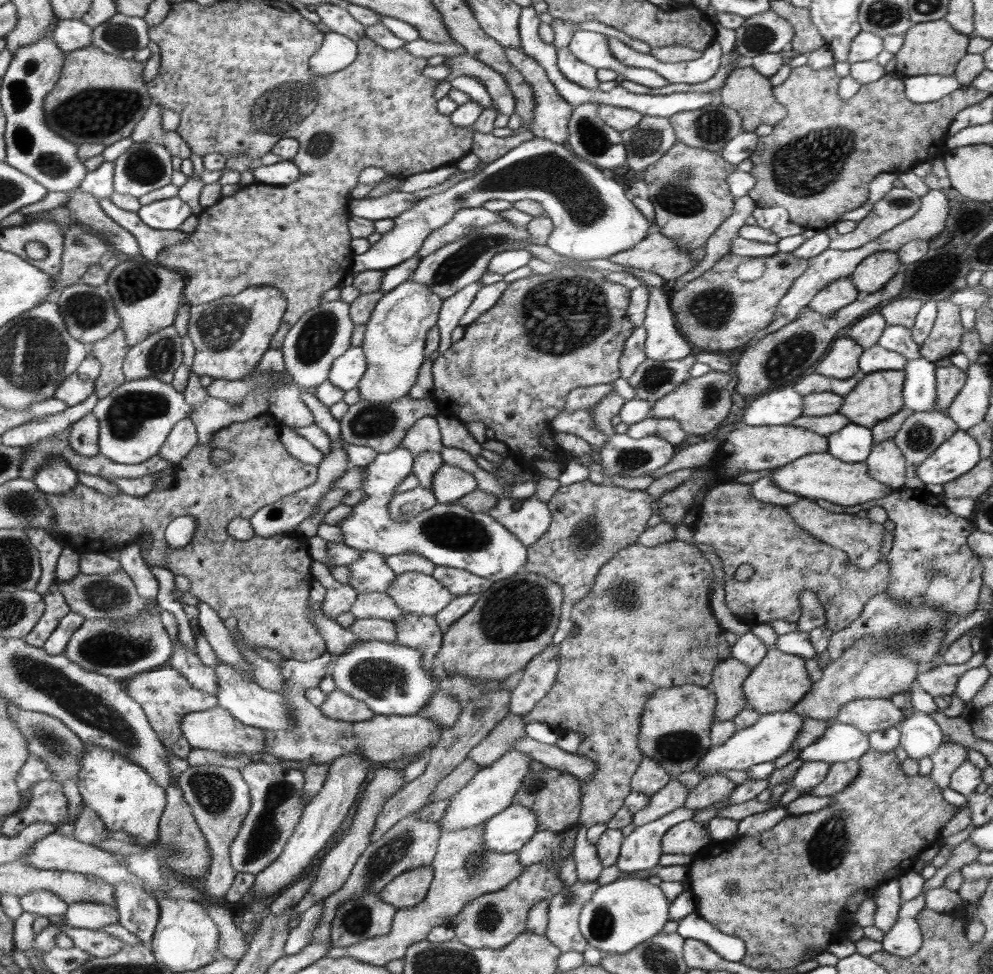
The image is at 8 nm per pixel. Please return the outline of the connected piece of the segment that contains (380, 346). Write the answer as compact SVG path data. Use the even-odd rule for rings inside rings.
M411 279L402 282L391 292L383 294L372 311L368 323L365 325L365 334L361 344L366 356L366 371L359 380L358 393L361 399L369 402L395 402L405 398L410 393L412 386L418 380L420 366L427 356L424 348L429 331L436 326L438 313L443 301L432 293L429 287L414 283Z

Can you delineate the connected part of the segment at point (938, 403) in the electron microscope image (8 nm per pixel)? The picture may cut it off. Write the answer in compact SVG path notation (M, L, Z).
M956 365L935 368L936 397L933 408L936 412L945 413L964 386L967 372Z

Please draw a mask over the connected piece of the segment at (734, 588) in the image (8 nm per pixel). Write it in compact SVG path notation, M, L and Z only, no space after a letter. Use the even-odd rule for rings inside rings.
M722 480L722 483L710 487L700 504L698 519L691 528L694 530L696 543L706 544L714 548L721 558L726 581L725 602L728 610L740 621L753 627L757 624L770 624L772 620L797 622L802 612L800 595L808 589L818 595L818 599L826 609L826 627L838 631L850 625L860 616L863 606L876 594L882 594L888 587L890 566L886 561L878 561L869 569L862 570L850 562L847 554L815 538L810 532L804 531L784 505L764 503L752 495L750 484L737 483L734 480ZM742 564L750 564L754 569L752 577L738 579L736 574Z

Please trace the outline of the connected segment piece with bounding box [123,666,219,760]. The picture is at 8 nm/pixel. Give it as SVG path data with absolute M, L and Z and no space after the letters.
M169 666L130 676L123 682L128 696L140 704L165 750L172 752L182 760L187 760L192 749L190 743L182 735L180 721L188 713L210 710L218 706L217 695L210 695L195 689L186 677Z

